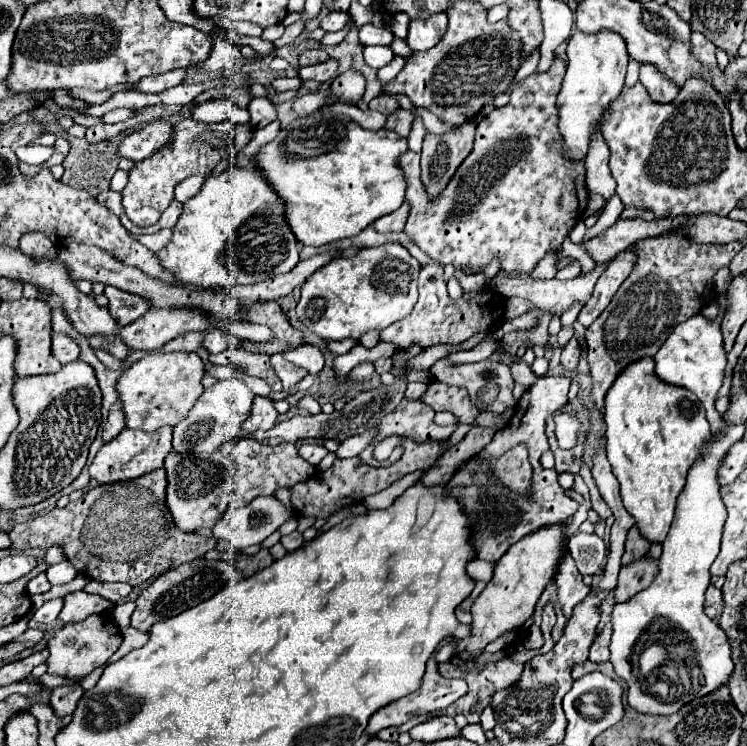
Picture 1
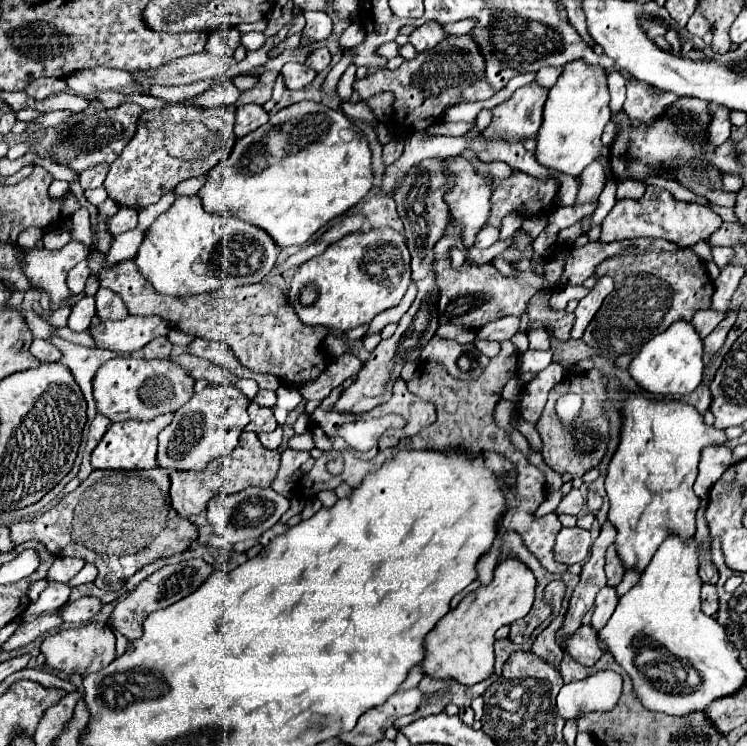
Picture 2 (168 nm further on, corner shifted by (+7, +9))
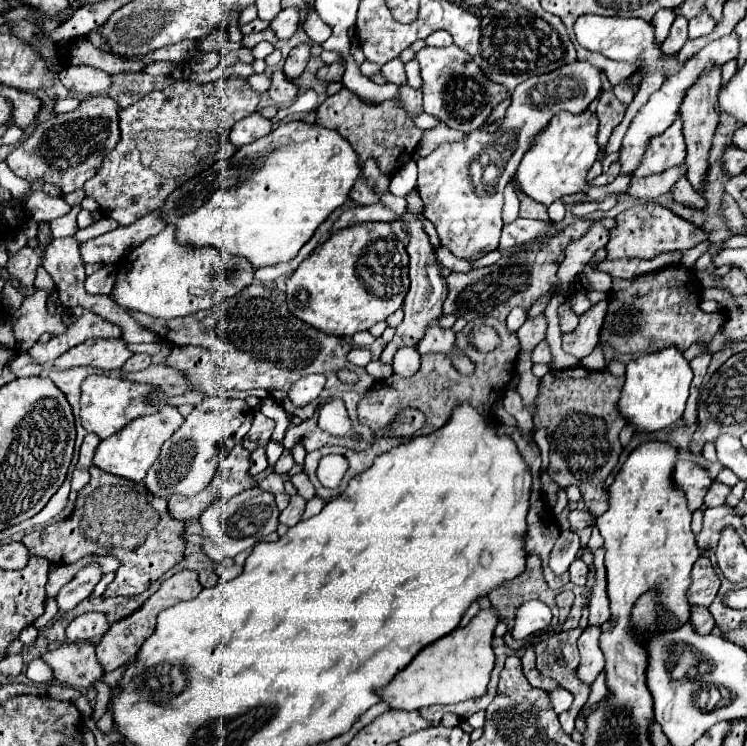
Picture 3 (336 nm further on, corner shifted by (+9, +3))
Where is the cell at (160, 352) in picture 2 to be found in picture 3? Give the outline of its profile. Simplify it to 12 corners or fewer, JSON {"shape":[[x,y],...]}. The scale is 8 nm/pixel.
{"shape":[[132,355],[122,369],[140,371],[152,363],[150,355]]}

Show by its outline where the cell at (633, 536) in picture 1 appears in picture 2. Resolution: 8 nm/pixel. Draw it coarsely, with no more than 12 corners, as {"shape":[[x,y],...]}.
{"shape":[[616,547],[606,551],[608,585],[616,587],[624,575],[624,563]]}

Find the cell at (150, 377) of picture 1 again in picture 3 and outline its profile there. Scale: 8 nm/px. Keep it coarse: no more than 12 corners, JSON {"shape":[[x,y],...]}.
{"shape":[[92,375],[80,423],[100,439],[166,405],[152,387]]}

